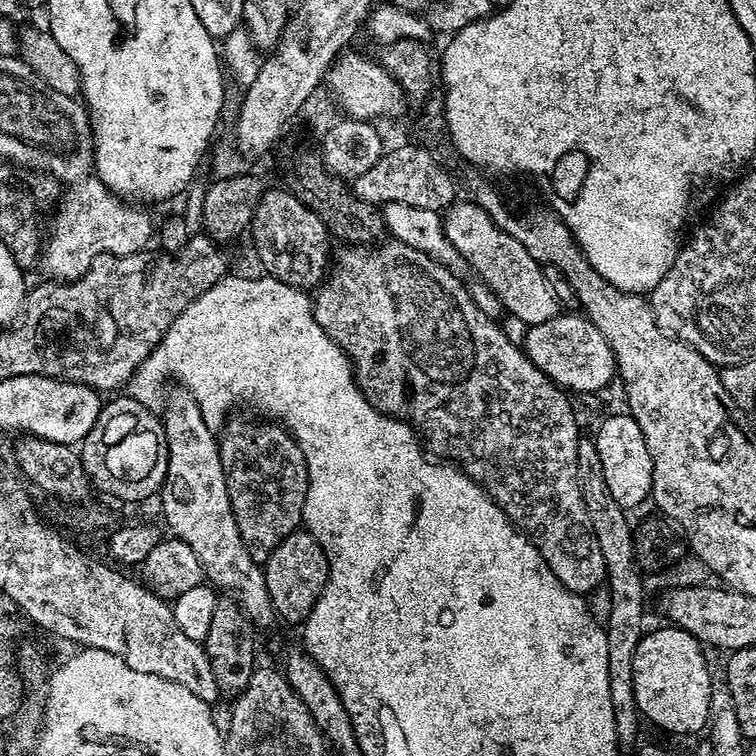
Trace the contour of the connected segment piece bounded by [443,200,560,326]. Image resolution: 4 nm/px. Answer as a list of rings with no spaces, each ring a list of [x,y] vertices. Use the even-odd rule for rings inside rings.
[[[475,201],[449,205],[443,215],[444,232],[452,246],[468,262],[469,269],[503,301],[503,306],[526,326],[541,324],[557,315],[559,303],[543,275],[542,264],[526,248],[495,224]]]

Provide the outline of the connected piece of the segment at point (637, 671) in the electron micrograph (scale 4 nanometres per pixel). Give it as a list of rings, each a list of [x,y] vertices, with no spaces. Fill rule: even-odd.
[[[660,626],[655,630],[647,631],[642,637],[637,645],[637,648],[633,656],[633,692],[635,694],[636,706],[643,719],[648,718],[654,725],[658,726],[660,729],[670,732],[672,734],[692,734],[694,732],[700,731],[703,727],[707,727],[710,720],[710,710],[709,710],[709,698],[710,698],[710,688],[712,681],[712,674],[708,672],[708,666],[704,658],[702,650],[704,650],[701,641],[696,639],[695,636],[690,634],[684,628],[678,628],[675,626]]]

